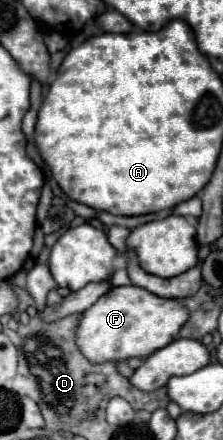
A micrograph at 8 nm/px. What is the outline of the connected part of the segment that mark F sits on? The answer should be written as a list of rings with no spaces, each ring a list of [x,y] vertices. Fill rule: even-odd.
[[[137,285],[113,287],[109,293],[99,297],[95,305],[81,313],[81,319],[75,327],[75,345],[91,363],[149,357],[157,349],[169,345],[187,319],[189,311],[179,299],[155,297]]]

